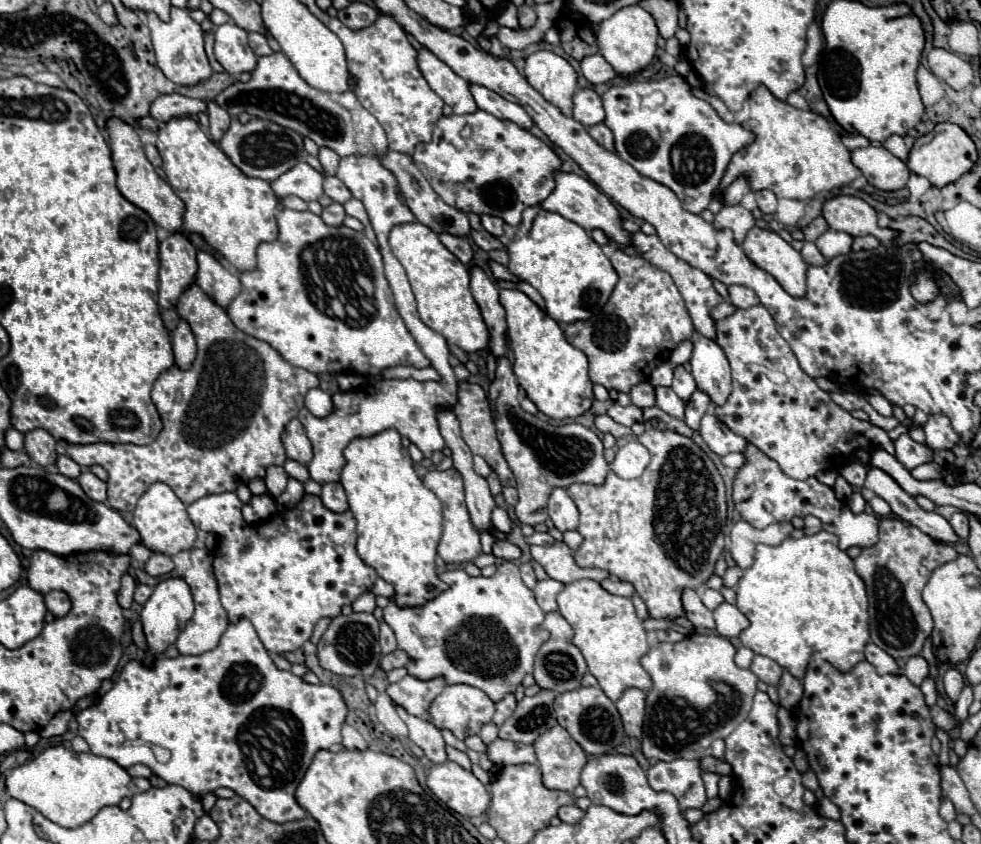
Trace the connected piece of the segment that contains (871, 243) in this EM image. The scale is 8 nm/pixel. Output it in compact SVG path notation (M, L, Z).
M854 237L854 243L852 243L852 249L854 251L860 251L860 249L876 249L880 245L880 241L876 237Z

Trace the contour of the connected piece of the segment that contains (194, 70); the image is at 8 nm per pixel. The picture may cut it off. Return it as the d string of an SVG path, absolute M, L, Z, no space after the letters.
M172 7L172 19L170 23L164 23L158 19L156 13L148 13L148 29L152 35L152 45L156 51L156 61L162 73L176 85L196 85L200 81L206 81L214 71L208 63L206 51L204 51L204 33L200 25L178 7Z

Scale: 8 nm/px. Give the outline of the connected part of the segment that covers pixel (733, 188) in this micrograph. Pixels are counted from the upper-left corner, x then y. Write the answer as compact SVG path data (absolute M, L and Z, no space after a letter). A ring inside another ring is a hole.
M744 177L736 179L736 181L724 191L724 203L726 203L726 205L738 205L740 199L742 199L742 195L744 195L746 191L750 191L750 189L748 189L748 181L746 181Z

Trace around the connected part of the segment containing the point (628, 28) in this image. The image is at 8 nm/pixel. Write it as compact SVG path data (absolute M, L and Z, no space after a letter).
M630 5L630 7L616 11L610 19L600 23L600 31L598 31L598 37L596 37L598 53L606 59L606 63L610 63L610 67L616 73L632 75L632 73L648 67L650 61L654 59L656 37L658 37L658 27L654 23L652 15L646 13L638 5Z

